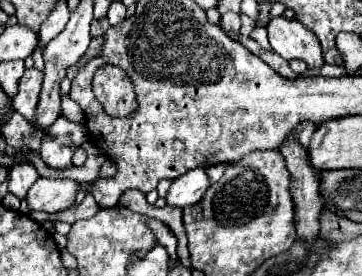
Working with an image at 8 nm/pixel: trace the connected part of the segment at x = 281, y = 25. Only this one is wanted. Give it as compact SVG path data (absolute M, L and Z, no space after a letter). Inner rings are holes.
M285 16L271 18L267 24L267 32L271 48L285 60L301 58L309 68L319 68L325 64L319 40L299 20Z

